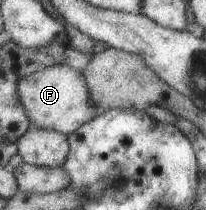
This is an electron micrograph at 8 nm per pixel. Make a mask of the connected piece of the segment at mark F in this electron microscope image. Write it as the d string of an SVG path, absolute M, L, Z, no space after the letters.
M68 64L55 65L28 74L18 84L18 96L22 100L22 106L26 108L28 118L32 121L32 127L56 130L68 136L106 112L92 102L82 70L75 70Z

